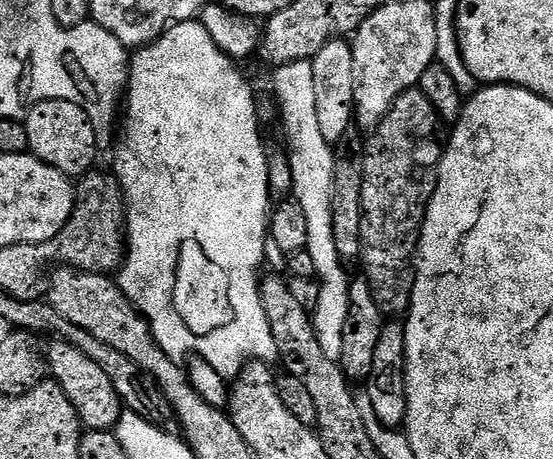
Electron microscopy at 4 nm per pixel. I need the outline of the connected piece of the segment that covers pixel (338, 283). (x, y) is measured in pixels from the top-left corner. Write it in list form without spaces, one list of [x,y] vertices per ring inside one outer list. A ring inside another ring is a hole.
[[[309,60],[304,62],[290,62],[281,64],[275,68],[275,75],[272,79],[274,83],[273,98],[278,106],[280,121],[284,127],[284,137],[286,139],[286,156],[289,167],[292,169],[293,189],[291,194],[303,209],[307,218],[308,245],[306,251],[310,252],[312,261],[316,264],[316,275],[321,285],[320,301],[313,314],[314,327],[317,330],[317,339],[320,341],[321,349],[328,357],[337,359],[344,349],[344,321],[348,318],[348,293],[350,292],[350,279],[346,275],[347,268],[344,266],[342,258],[336,253],[336,241],[333,238],[332,228],[332,196],[335,189],[335,163],[332,145],[328,143],[321,128],[317,123],[316,92],[313,84],[312,65]]]

